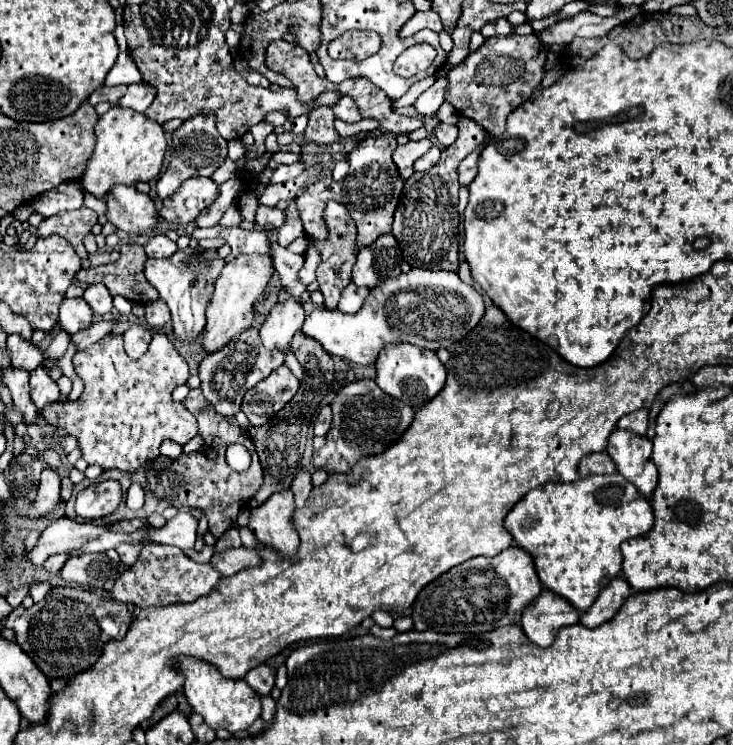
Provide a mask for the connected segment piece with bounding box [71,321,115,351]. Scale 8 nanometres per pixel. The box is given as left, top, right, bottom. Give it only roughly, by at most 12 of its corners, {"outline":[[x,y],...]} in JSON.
{"outline":[[113,321],[93,323],[71,335],[77,351],[111,333]]}

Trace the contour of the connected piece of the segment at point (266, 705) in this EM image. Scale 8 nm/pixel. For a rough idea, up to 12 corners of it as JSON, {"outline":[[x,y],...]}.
{"outline":[[269,695],[261,697],[261,717],[273,719],[275,701]]}

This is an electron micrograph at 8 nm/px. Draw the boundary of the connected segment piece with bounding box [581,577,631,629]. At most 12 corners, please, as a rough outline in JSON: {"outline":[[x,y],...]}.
{"outline":[[615,577],[601,589],[581,623],[591,629],[607,623],[631,587]]}

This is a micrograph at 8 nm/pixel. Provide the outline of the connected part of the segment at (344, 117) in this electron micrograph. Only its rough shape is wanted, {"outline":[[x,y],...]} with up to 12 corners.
{"outline":[[341,95],[333,105],[335,119],[361,121],[355,101]]}

